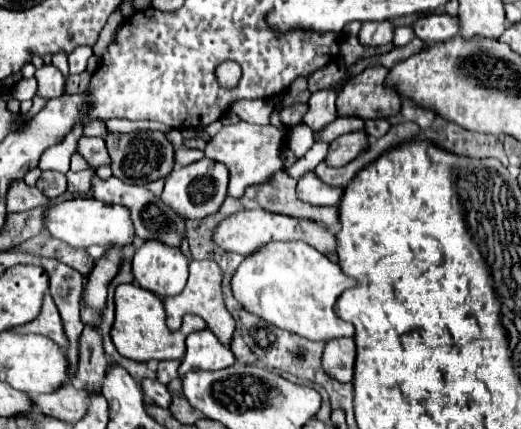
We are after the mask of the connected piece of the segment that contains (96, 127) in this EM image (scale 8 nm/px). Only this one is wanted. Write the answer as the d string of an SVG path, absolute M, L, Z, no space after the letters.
M95 119L85 126L83 134L86 136L104 137L106 135L105 123L103 121L100 121L99 119Z

